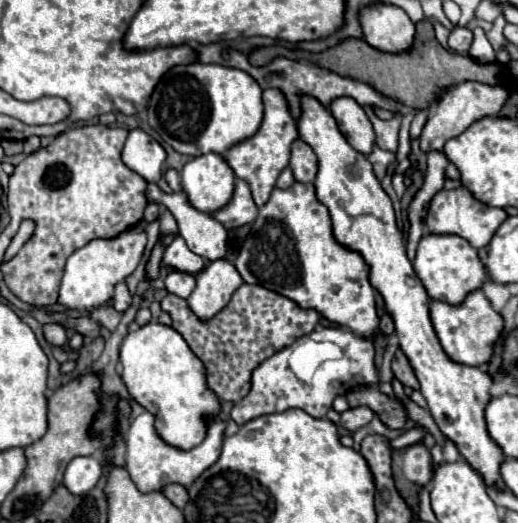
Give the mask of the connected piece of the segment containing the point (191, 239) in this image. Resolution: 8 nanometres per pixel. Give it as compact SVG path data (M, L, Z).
M149 182L147 184L147 202L155 202L155 204L163 204L165 208L169 208L173 212L173 216L177 218L177 224L179 224L179 236L187 242L187 246L199 254L201 258L209 260L209 262L215 262L215 260L221 260L225 258L227 254L227 230L223 228L223 224L219 224L217 220L213 220L211 216L207 216L205 212L199 212L195 210L189 202L187 202L187 196L181 192L181 194L167 194L159 188L159 184L155 182Z

